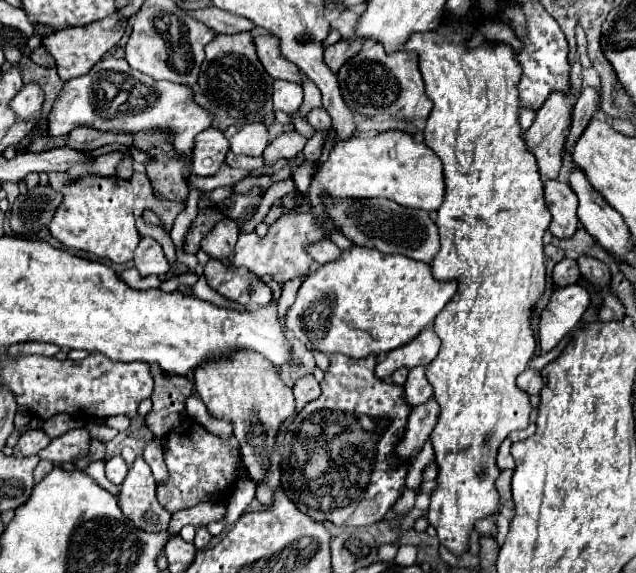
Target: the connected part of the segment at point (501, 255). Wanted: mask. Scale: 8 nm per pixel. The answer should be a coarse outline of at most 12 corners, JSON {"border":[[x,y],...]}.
{"border":[[446,17],[403,44],[435,102],[457,280],[427,366],[427,520],[453,554],[527,428],[551,214],[511,46]]}

